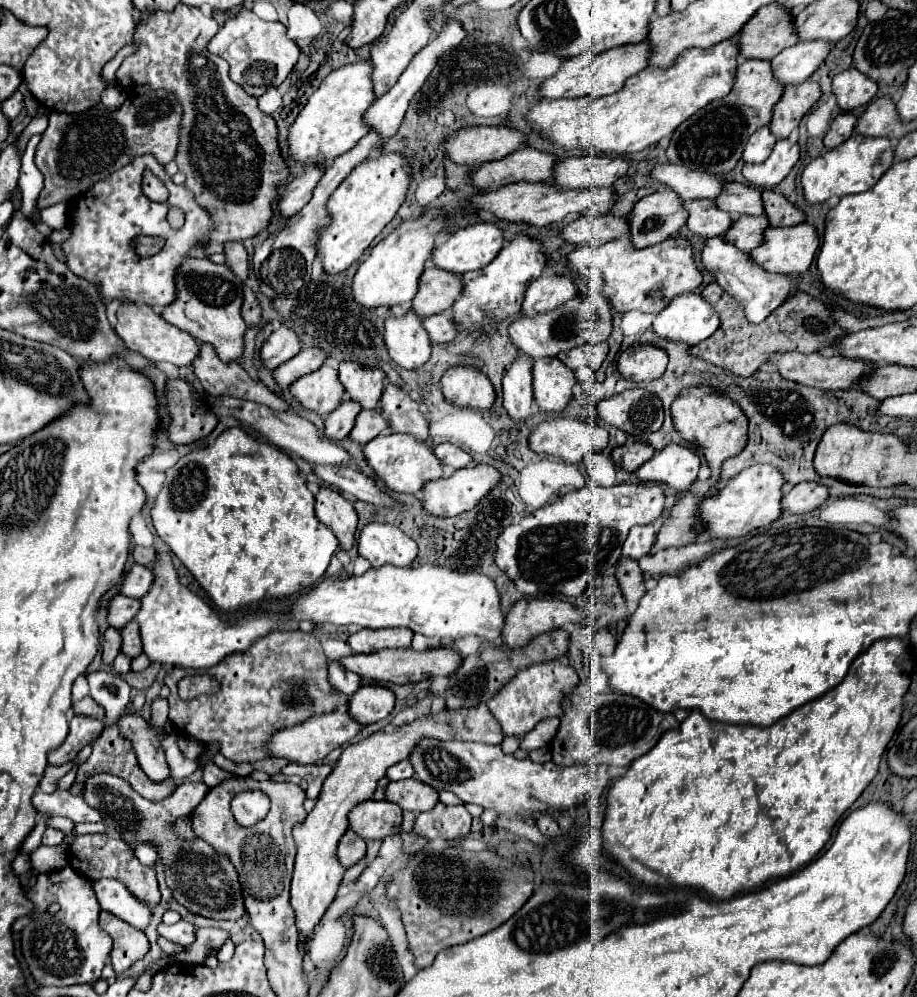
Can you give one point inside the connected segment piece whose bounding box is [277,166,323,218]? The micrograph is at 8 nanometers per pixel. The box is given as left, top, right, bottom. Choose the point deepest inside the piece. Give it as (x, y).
(294, 196)

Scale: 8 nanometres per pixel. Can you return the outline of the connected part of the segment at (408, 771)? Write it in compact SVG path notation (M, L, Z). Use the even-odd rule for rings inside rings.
M403 760L403 762L395 764L395 766L391 766L385 776L389 780L405 780L405 778L411 778L413 776L413 766L407 760Z

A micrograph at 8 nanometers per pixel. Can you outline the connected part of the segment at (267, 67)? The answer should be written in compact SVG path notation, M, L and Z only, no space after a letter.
M245 8L219 28L207 48L229 62L231 80L255 98L265 94L269 88L277 88L289 76L301 52L299 46L285 36L285 26L281 22L259 20L251 10Z

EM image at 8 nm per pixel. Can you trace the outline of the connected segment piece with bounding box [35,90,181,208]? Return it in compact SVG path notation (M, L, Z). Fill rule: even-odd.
M155 90L145 96L135 96L135 98L131 98L129 106L125 102L121 108L117 108L113 112L109 108L101 108L101 106L89 108L79 114L51 112L49 126L43 132L37 152L35 152L35 164L41 170L41 174L45 176L45 188L39 194L43 206L39 206L39 208L47 208L57 202L69 202L69 200L77 198L81 192L87 192L97 180L105 180L107 176L111 176L111 172L131 164L137 156L153 154L157 158L157 162L165 166L167 162L171 162L175 158L175 152L177 152L179 122L181 122L181 104L177 102L177 98L173 94L169 94L165 90Z

